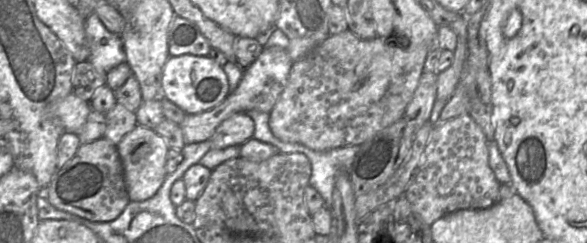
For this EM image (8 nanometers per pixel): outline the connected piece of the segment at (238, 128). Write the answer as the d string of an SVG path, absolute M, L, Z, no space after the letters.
M237 113L224 120L210 138L211 149L241 146L253 137L254 122L246 113Z

